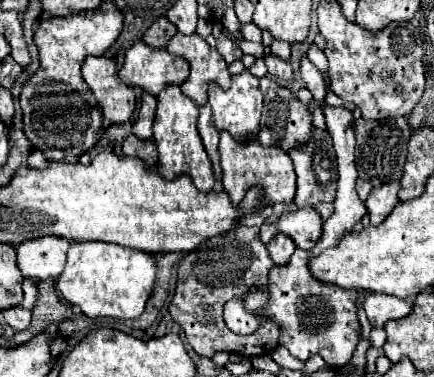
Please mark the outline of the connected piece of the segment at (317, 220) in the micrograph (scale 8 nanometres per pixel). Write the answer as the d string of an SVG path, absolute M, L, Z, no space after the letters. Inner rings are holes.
M300 208L296 212L284 212L278 224L262 224L260 240L266 245L272 236L276 236L278 232L284 232L296 242L298 248L308 250L320 240L322 226L324 226L324 220L314 208Z

